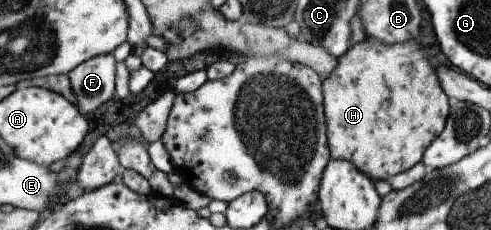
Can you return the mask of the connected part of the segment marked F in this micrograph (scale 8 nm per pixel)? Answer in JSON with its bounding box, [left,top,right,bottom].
[66,53,115,114]

